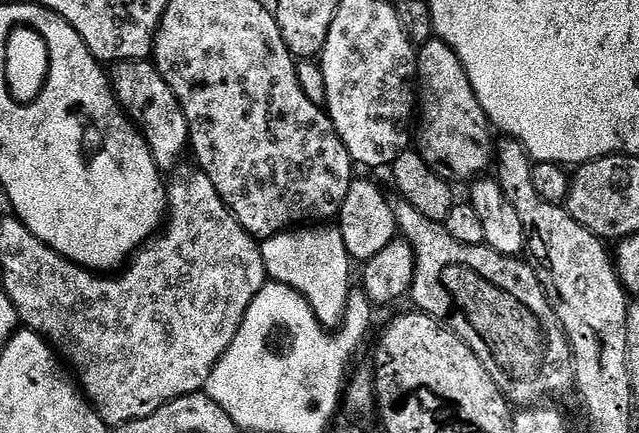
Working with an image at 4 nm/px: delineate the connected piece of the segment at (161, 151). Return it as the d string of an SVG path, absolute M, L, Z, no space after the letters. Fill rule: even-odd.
M151 60L117 61L110 69L110 84L121 109L144 135L144 142L161 171L172 169L189 152L186 115L170 87L160 78Z

